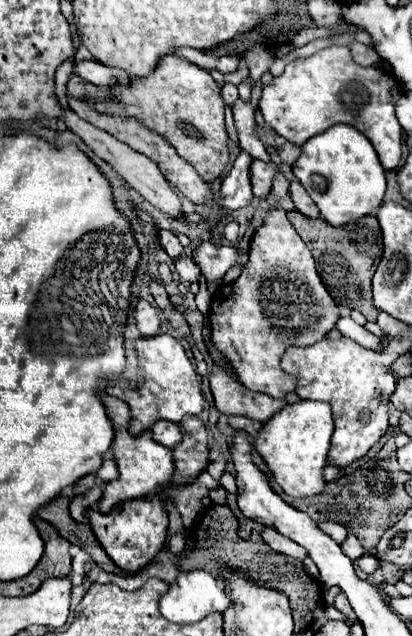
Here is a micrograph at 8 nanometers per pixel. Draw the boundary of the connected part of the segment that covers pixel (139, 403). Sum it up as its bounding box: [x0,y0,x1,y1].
[107,334,205,436]

